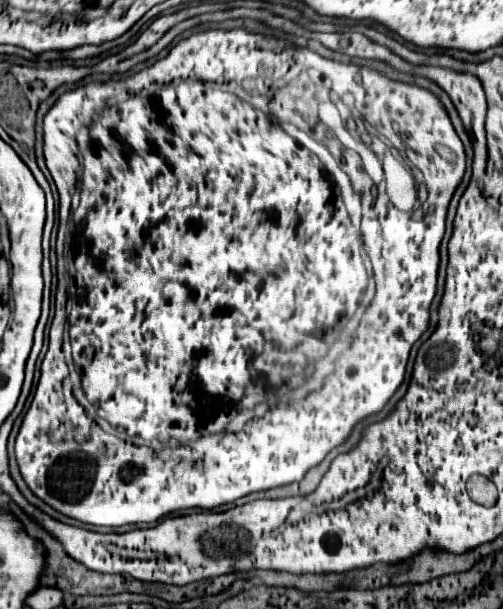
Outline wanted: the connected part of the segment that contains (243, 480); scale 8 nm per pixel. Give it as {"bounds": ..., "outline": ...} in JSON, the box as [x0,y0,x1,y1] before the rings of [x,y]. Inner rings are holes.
{"bounds":[16,29,466,527],"outline":[[[210,29],[210,31],[204,31],[204,33],[196,33],[196,35],[192,35],[192,37],[188,37],[188,39],[184,39],[184,41],[180,41],[180,43],[178,43],[178,45],[176,45],[176,47],[172,47],[172,51],[170,51],[170,53],[168,53],[168,57],[164,57],[164,59],[160,59],[160,61],[156,61],[156,63],[154,63],[154,65],[152,65],[152,67],[146,67],[146,69],[142,69],[142,71],[140,71],[140,73],[136,73],[136,75],[132,75],[132,77],[128,77],[128,79],[124,79],[124,81],[116,81],[116,83],[106,83],[106,85],[100,85],[100,83],[90,83],[90,85],[86,85],[86,87],[80,87],[80,89],[76,89],[76,91],[68,91],[68,93],[64,93],[64,95],[62,95],[62,97],[60,97],[60,99],[58,99],[58,101],[56,101],[56,105],[54,105],[54,107],[52,107],[52,109],[50,109],[50,111],[48,111],[48,113],[46,113],[46,119],[44,119],[44,157],[46,157],[46,167],[48,167],[48,171],[50,171],[50,175],[52,175],[52,179],[54,179],[54,183],[56,183],[56,187],[58,187],[58,195],[59,195],[59,209],[58,209],[58,215],[59,215],[59,228],[58,228],[58,233],[57,233],[57,241],[56,241],[56,253],[57,253],[57,257],[64,257],[64,250],[65,250],[65,244],[66,244],[66,242],[65,242],[65,241],[66,241],[66,235],[67,235],[67,224],[68,224],[68,220],[69,220],[69,217],[70,217],[70,214],[71,214],[71,201],[72,201],[72,195],[74,195],[74,191],[76,191],[76,183],[78,183],[78,169],[80,169],[80,161],[78,161],[78,139],[76,139],[76,137],[78,137],[78,131],[80,131],[80,129],[82,129],[82,127],[86,127],[86,125],[90,125],[90,139],[88,139],[88,149],[86,149],[86,151],[84,151],[84,153],[82,153],[82,163],[84,163],[84,167],[82,167],[82,179],[80,179],[80,181],[82,181],[82,195],[80,195],[80,205],[78,205],[78,209],[76,209],[76,213],[74,213],[74,231],[72,231],[72,233],[74,233],[74,241],[72,241],[72,257],[70,257],[70,275],[72,275],[72,283],[70,283],[70,295],[72,295],[72,297],[74,297],[74,301],[76,301],[76,307],[72,307],[72,313],[70,313],[70,317],[68,317],[68,313],[66,313],[66,307],[65,307],[65,306],[66,306],[66,302],[67,302],[67,299],[68,299],[68,297],[70,297],[70,295],[68,295],[68,292],[67,292],[67,289],[66,289],[66,288],[67,288],[67,284],[66,284],[66,283],[58,283],[58,289],[57,289],[57,291],[56,291],[56,296],[55,296],[55,297],[56,297],[56,306],[55,306],[55,316],[54,316],[54,321],[52,321],[52,327],[50,327],[50,332],[49,332],[49,347],[48,347],[48,353],[46,353],[46,357],[44,357],[44,363],[42,363],[42,367],[40,367],[40,373],[41,373],[41,374],[40,374],[40,381],[38,381],[38,387],[36,387],[36,393],[34,393],[34,399],[32,399],[32,405],[30,405],[30,409],[28,409],[28,413],[26,413],[26,415],[24,415],[24,421],[22,421],[22,427],[20,427],[20,435],[18,435],[18,439],[16,439],[16,459],[18,459],[18,465],[20,465],[20,473],[22,473],[22,477],[24,477],[24,481],[26,481],[26,483],[28,483],[28,487],[30,487],[30,489],[32,489],[32,491],[34,491],[34,493],[36,493],[36,495],[38,495],[38,497],[40,497],[40,499],[42,499],[42,501],[46,501],[46,503],[48,503],[48,505],[52,505],[52,507],[54,507],[54,509],[56,509],[56,511],[60,511],[60,513],[64,513],[64,515],[68,515],[68,517],[74,517],[74,519],[78,519],[78,521],[82,521],[82,523],[90,523],[90,525],[106,525],[106,527],[120,527],[120,525],[128,525],[128,523],[154,523],[154,521],[158,521],[158,519],[160,519],[160,517],[164,517],[164,515],[168,515],[168,513],[172,513],[172,511],[180,511],[180,509],[192,509],[192,507],[202,507],[202,509],[212,509],[212,507],[218,507],[218,505],[224,505],[224,503],[232,503],[232,501],[236,501],[236,499],[240,499],[240,497],[244,497],[244,495],[248,495],[248,493],[254,493],[254,491],[262,491],[262,489],[270,489],[270,487],[280,487],[280,485],[288,485],[288,483],[294,483],[294,481],[300,481],[300,479],[302,479],[302,477],[304,477],[304,475],[306,475],[306,471],[308,471],[308,469],[310,469],[310,467],[314,467],[314,465],[318,465],[318,463],[320,463],[320,461],[322,461],[322,459],[324,459],[324,457],[326,457],[326,453],[328,453],[328,451],[330,451],[330,449],[332,449],[332,447],[336,447],[336,445],[340,445],[340,443],[342,443],[342,441],[344,441],[344,439],[346,439],[346,437],[348,437],[348,435],[350,435],[350,431],[352,431],[352,427],[354,427],[354,425],[356,425],[356,423],[358,423],[358,421],[360,421],[360,419],[364,419],[364,417],[366,417],[366,415],[372,415],[372,413],[378,413],[378,411],[380,411],[380,409],[382,409],[382,407],[384,407],[384,405],[386,405],[386,403],[388,403],[388,399],[390,399],[390,397],[392,397],[392,395],[394,395],[394,393],[396,393],[396,389],[398,389],[398,387],[400,387],[400,383],[402,383],[402,379],[404,379],[404,373],[406,373],[406,361],[408,361],[408,353],[410,353],[410,349],[412,349],[412,345],[414,345],[414,343],[416,343],[416,341],[418,341],[418,339],[420,339],[420,335],[422,335],[422,333],[424,333],[424,331],[426,331],[426,329],[428,329],[428,323],[426,323],[426,313],[430,313],[430,303],[432,303],[432,299],[434,299],[434,295],[436,295],[436,271],[438,271],[438,261],[440,261],[440,255],[438,255],[438,247],[440,247],[440,241],[442,241],[442,235],[444,235],[444,221],[446,221],[446,211],[448,211],[448,203],[450,203],[450,199],[452,199],[452,195],[454,195],[454,191],[456,191],[456,187],[458,187],[458,183],[460,183],[460,181],[462,181],[462,175],[464,175],[464,165],[466,165],[466,161],[464,161],[464,147],[462,147],[462,143],[460,143],[460,139],[458,139],[458,135],[456,135],[456,131],[454,131],[454,127],[452,127],[452,123],[450,123],[450,119],[448,119],[448,115],[446,115],[446,111],[444,111],[444,107],[442,107],[442,103],[440,103],[440,101],[438,101],[438,97],[434,97],[434,95],[432,95],[432,93],[430,93],[430,91],[426,91],[426,89],[422,89],[422,87],[416,87],[416,85],[406,85],[406,83],[396,83],[396,81],[390,81],[390,79],[386,79],[386,77],[384,77],[384,75],[380,75],[380,73],[376,73],[376,71],[374,71],[374,69],[366,69],[366,67],[356,67],[356,65],[348,65],[348,63],[330,63],[330,61],[328,61],[328,59],[326,59],[326,67],[324,67],[324,69],[318,69],[318,64],[317,64],[317,69],[315,69],[315,66],[316,66],[316,62],[315,62],[315,53],[311,53],[311,52],[313,52],[313,51],[311,51],[311,50],[310,50],[310,51],[307,51],[307,50],[310,50],[310,49],[308,49],[308,48],[307,48],[307,47],[304,47],[304,48],[296,48],[296,49],[295,49],[295,50],[293,50],[293,51],[292,51],[292,47],[290,47],[290,45],[288,45],[288,43],[282,43],[282,41],[278,41],[278,39],[272,39],[272,37],[262,37],[262,35],[254,35],[254,33],[248,33],[248,31],[244,31],[244,29],[230,29],[230,31],[224,31],[224,29]],[[246,71],[250,71],[250,75],[252,75],[252,77],[258,77],[258,71],[270,71],[270,77],[278,77],[278,78],[273,78],[273,79],[272,79],[272,80],[271,80],[271,79],[270,79],[270,78],[267,78],[267,82],[266,82],[266,78],[265,78],[265,80],[263,80],[263,79],[257,79],[257,81],[256,81],[256,80],[255,80],[255,81],[251,81],[251,84],[250,84],[250,88],[249,88],[249,86],[248,86],[248,89],[247,89],[247,90],[246,90],[246,89],[245,89],[245,88],[243,88],[243,87],[242,87],[242,86],[241,86],[241,83],[240,83],[240,81],[242,81],[242,79],[246,79],[246,75],[248,75],[248,73],[246,73]],[[319,123],[321,123],[321,124],[322,124],[322,125],[323,125],[323,127],[324,127],[324,128],[325,128],[325,134],[324,134],[324,135],[323,135],[323,136],[316,136],[316,135],[317,135],[317,134],[315,134],[315,139],[316,139],[316,140],[317,140],[317,141],[318,141],[318,142],[321,142],[321,143],[323,143],[323,144],[324,144],[324,145],[325,145],[325,146],[326,146],[326,147],[327,147],[327,148],[328,148],[328,149],[329,149],[329,150],[330,150],[330,152],[331,152],[331,154],[332,154],[332,155],[333,155],[333,156],[334,156],[334,158],[335,158],[335,159],[336,159],[336,160],[337,160],[337,161],[338,161],[338,162],[339,162],[339,163],[341,163],[341,166],[342,166],[342,168],[343,168],[343,169],[344,169],[344,170],[345,170],[345,171],[346,171],[346,172],[347,172],[347,173],[348,173],[348,174],[346,174],[346,173],[344,173],[344,172],[343,172],[343,170],[342,170],[342,169],[341,169],[341,168],[340,168],[340,166],[339,166],[339,165],[338,165],[338,163],[337,163],[337,162],[336,162],[336,160],[335,160],[335,159],[334,159],[334,158],[333,158],[333,157],[332,157],[332,156],[331,156],[331,154],[330,154],[330,152],[329,152],[329,151],[328,151],[328,150],[327,150],[327,148],[326,148],[326,147],[325,147],[325,146],[324,146],[324,145],[323,145],[323,144],[321,144],[321,143],[318,143],[318,142],[316,142],[316,141],[315,141],[315,140],[314,140],[314,139],[313,139],[313,138],[312,138],[312,137],[311,137],[311,136],[310,136],[310,134],[309,134],[309,133],[311,133],[311,131],[314,131],[314,130],[312,130],[312,129],[314,129],[314,127],[316,127],[316,126],[317,126],[317,125],[318,125],[318,124],[319,124]],[[368,123],[370,123],[370,125],[372,125],[372,127],[376,127],[376,131],[378,131],[378,133],[380,133],[380,136],[379,136],[379,137],[380,137],[380,140],[381,140],[381,142],[380,142],[380,146],[379,146],[379,145],[377,145],[377,144],[376,144],[376,146],[377,146],[377,147],[376,147],[376,146],[375,146],[375,144],[374,144],[374,143],[373,143],[373,141],[372,141],[372,140],[371,140],[371,139],[372,139],[372,137],[371,137],[371,135],[368,135],[368,130],[367,130],[367,129],[366,129],[366,128],[365,128],[365,125],[368,125]],[[358,142],[360,142],[360,143],[362,143],[362,144],[363,144],[363,145],[365,145],[365,146],[366,146],[366,147],[368,147],[368,146],[370,146],[370,144],[371,144],[371,146],[372,146],[372,150],[373,150],[373,153],[376,153],[376,155],[378,155],[378,159],[380,159],[380,155],[384,155],[384,153],[392,153],[392,155],[394,155],[394,149],[398,149],[398,151],[400,151],[400,153],[402,153],[402,155],[404,155],[404,157],[406,157],[406,159],[407,159],[407,161],[408,161],[408,163],[410,163],[410,165],[414,165],[414,167],[416,167],[416,169],[420,169],[420,171],[422,171],[422,175],[424,175],[424,181],[426,181],[426,189],[428,189],[428,199],[426,199],[426,203],[428,203],[428,211],[426,211],[426,215],[424,215],[424,217],[422,217],[422,221],[412,221],[412,219],[408,219],[408,215],[402,215],[402,211],[398,211],[398,209],[396,209],[396,207],[394,207],[394,205],[392,205],[392,203],[390,203],[390,199],[388,199],[388,195],[386,195],[386,193],[378,193],[378,183],[374,183],[374,181],[372,181],[372,179],[370,179],[370,175],[368,175],[368,173],[366,173],[366,169],[364,169],[364,163],[362,163],[362,157],[360,157],[360,153],[358,153],[358,151],[360,151],[360,146],[359,146],[359,143],[358,143]],[[337,145],[339,145],[339,146],[340,146],[340,148],[341,148],[341,150],[342,150],[342,151],[341,151],[341,153],[336,153],[336,152],[334,152],[334,146],[337,146]],[[96,413],[98,413],[98,417],[104,417],[104,419],[106,419],[106,423],[104,423],[104,421],[103,421],[103,420],[102,420],[102,421],[101,421],[101,423],[102,423],[102,424],[101,424],[101,425],[98,425],[98,423],[94,423],[94,421],[92,421],[92,417],[93,417],[93,418],[94,418],[94,417],[96,417]],[[233,423],[234,423],[234,432],[239,432],[239,431],[240,431],[240,433],[224,433],[224,435],[222,435],[222,439],[220,439],[220,441],[218,441],[218,443],[216,443],[216,445],[214,445],[214,449],[208,449],[208,451],[206,451],[206,453],[204,453],[204,455],[196,455],[196,453],[194,453],[194,449],[192,449],[192,447],[190,447],[190,441],[194,441],[194,439],[196,439],[196,437],[198,437],[198,435],[200,435],[200,427],[206,427],[206,429],[208,429],[208,431],[210,431],[210,433],[214,433],[214,431],[224,431],[224,430],[227,430],[227,429],[228,429],[228,426],[229,426],[229,424],[233,424]],[[109,426],[110,426],[110,429],[111,429],[111,430],[110,430],[110,431],[111,431],[111,434],[113,434],[113,435],[118,435],[118,434],[119,434],[119,433],[120,433],[120,439],[116,439],[116,437],[112,437],[112,435],[110,435],[110,437],[102,437],[102,429],[103,429],[103,431],[105,431],[105,432],[108,432],[108,431],[109,431]],[[150,439],[156,439],[156,441],[164,441],[164,443],[170,443],[170,445],[174,445],[174,449],[170,449],[170,447],[162,447],[162,449],[152,449],[152,447],[151,447],[151,446],[148,446],[148,445],[146,445],[146,443],[144,443],[144,441],[150,441]],[[138,441],[140,441],[140,446],[142,446],[142,449],[146,449],[146,457],[142,457],[142,455],[140,455],[140,447],[138,447]],[[180,453],[190,453],[190,459],[182,459],[182,457],[180,457]]]}

